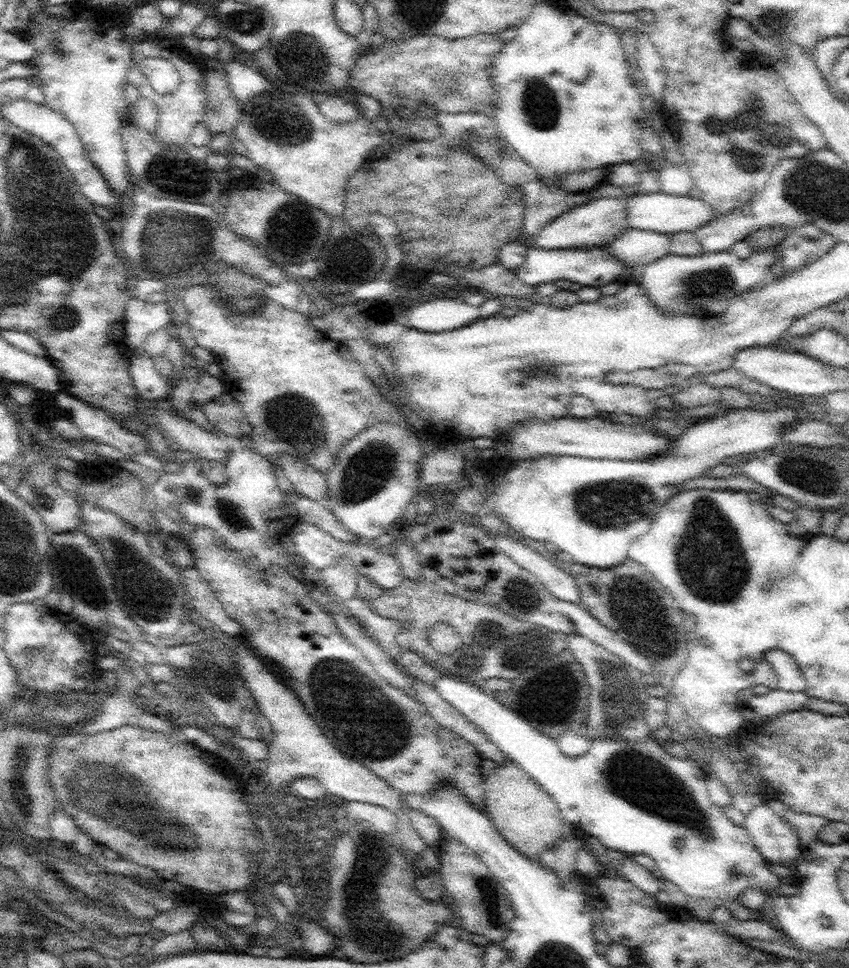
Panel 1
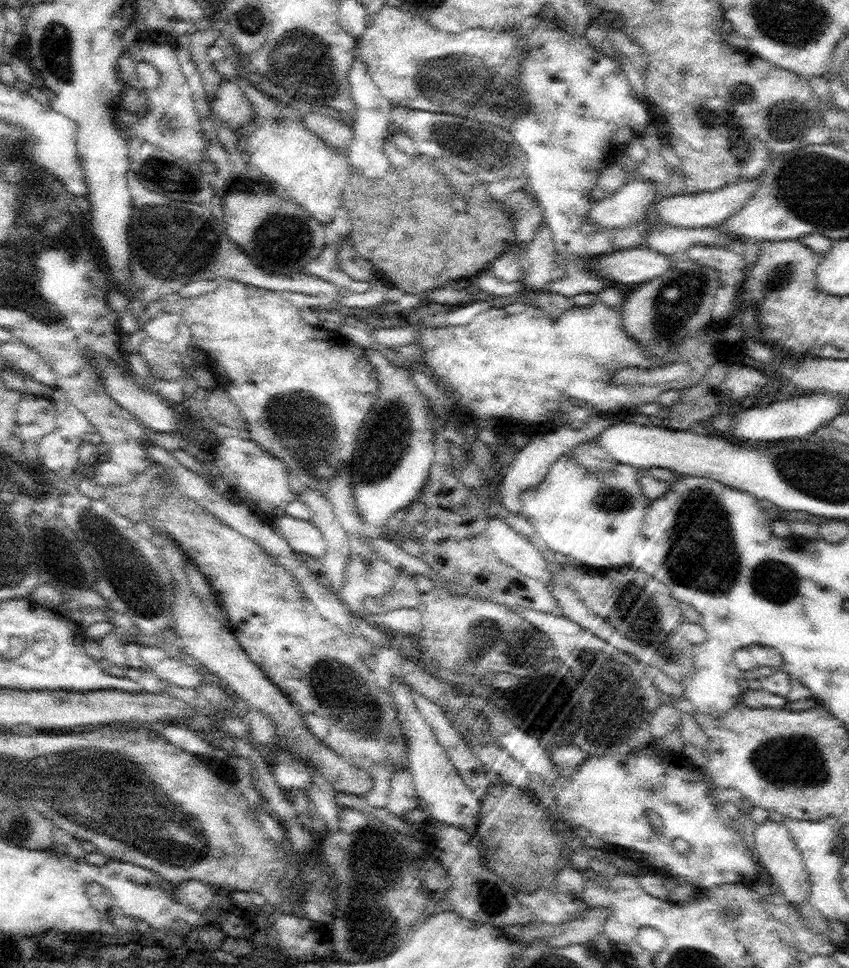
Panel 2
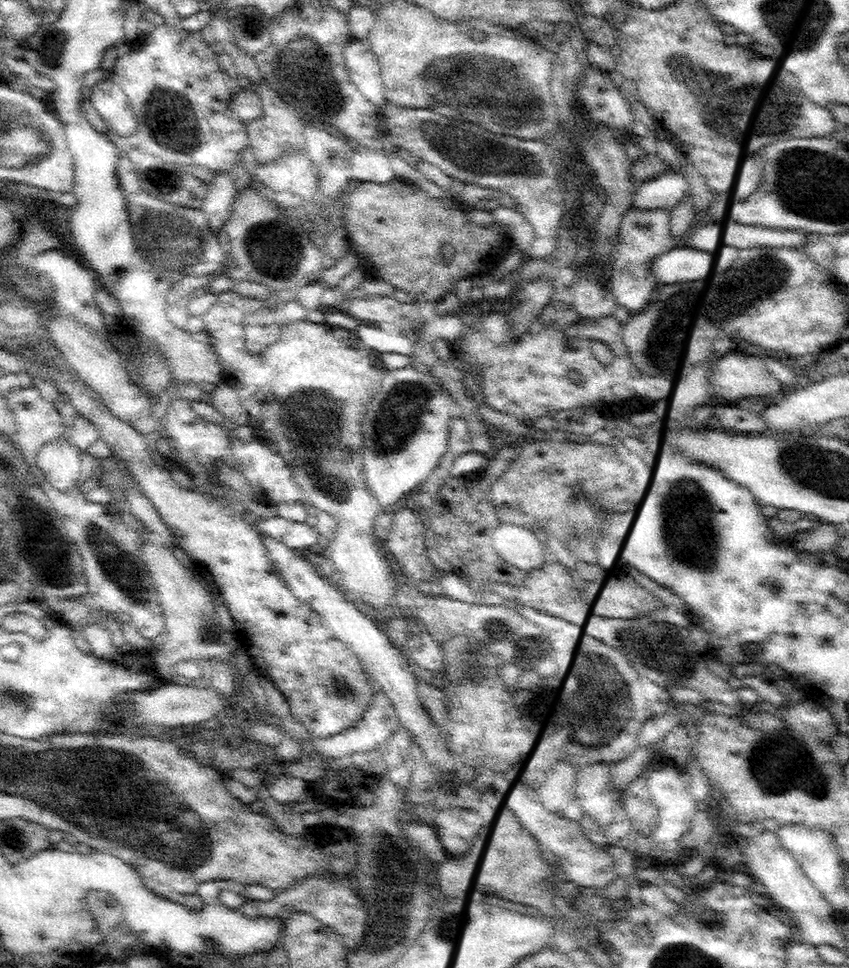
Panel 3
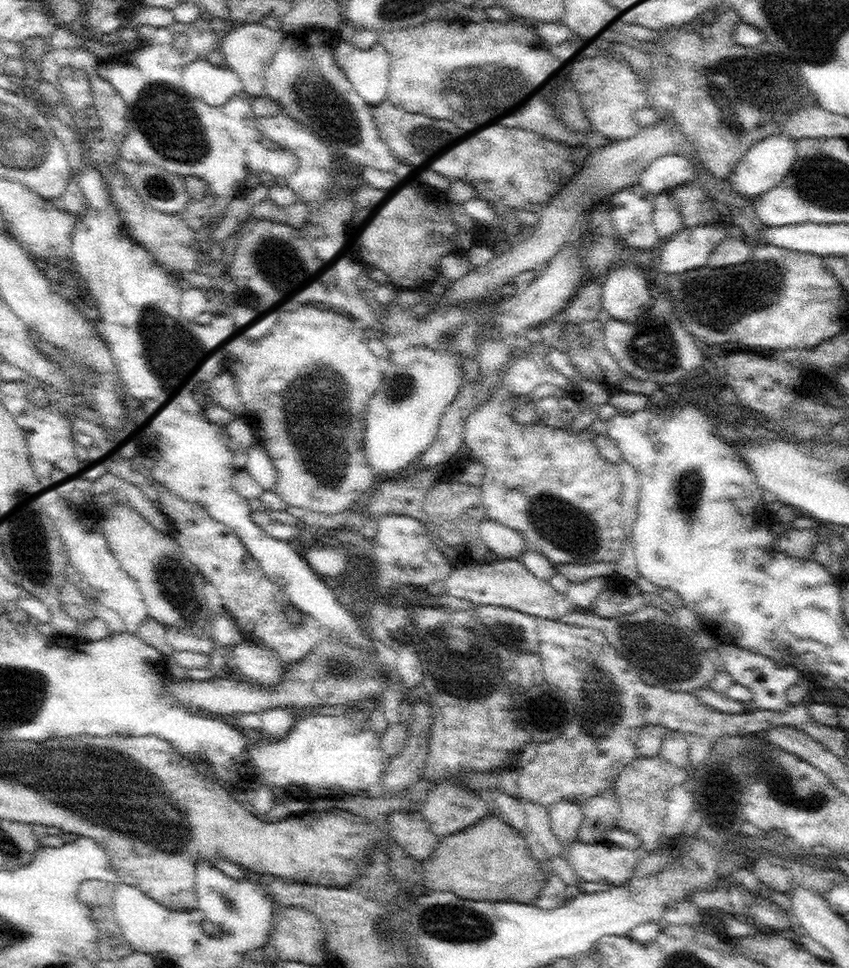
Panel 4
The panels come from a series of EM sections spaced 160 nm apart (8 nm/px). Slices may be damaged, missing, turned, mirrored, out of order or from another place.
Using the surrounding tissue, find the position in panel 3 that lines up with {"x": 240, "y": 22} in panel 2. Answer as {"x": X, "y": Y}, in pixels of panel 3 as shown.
{"x": 242, "y": 23}

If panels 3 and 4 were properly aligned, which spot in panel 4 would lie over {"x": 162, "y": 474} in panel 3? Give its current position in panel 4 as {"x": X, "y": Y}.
{"x": 154, "y": 465}

